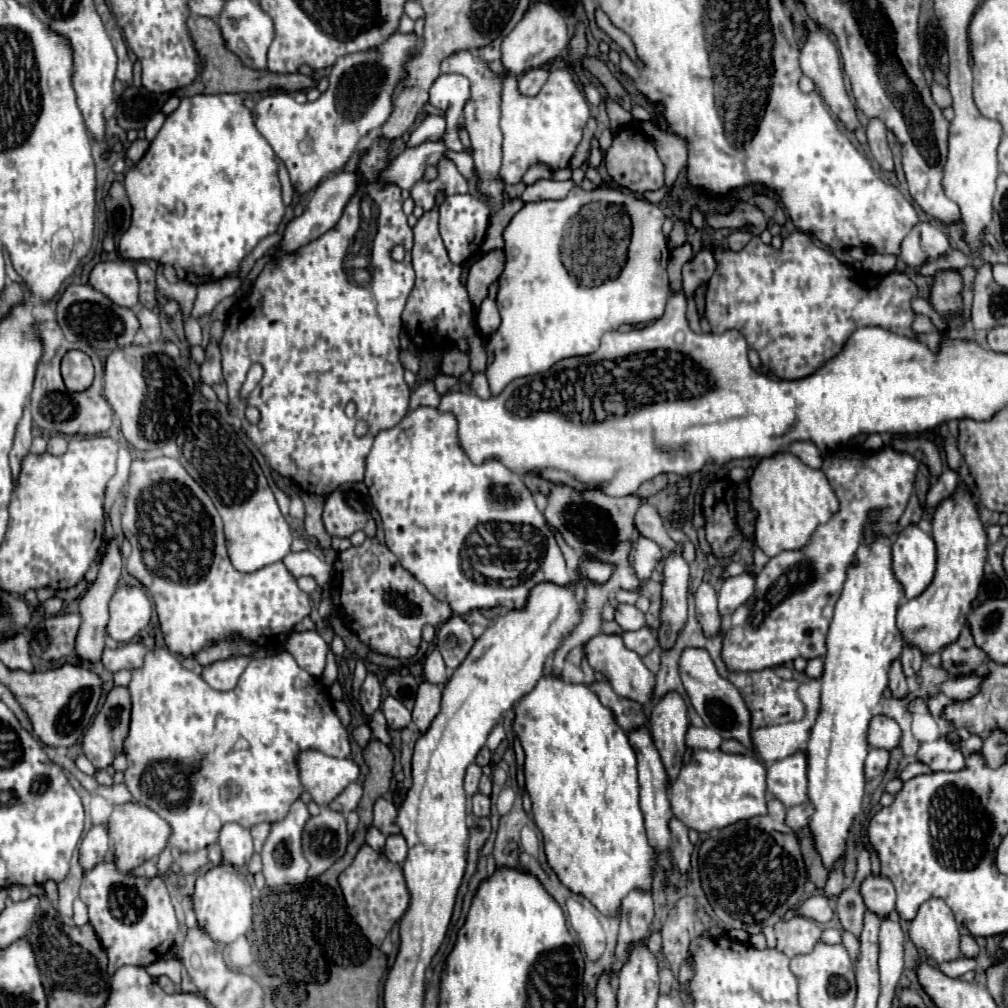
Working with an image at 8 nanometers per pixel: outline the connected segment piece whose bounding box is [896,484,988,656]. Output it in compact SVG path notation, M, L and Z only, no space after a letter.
M958 484L956 492L938 504L932 518L932 536L938 550L934 580L918 598L904 602L898 608L896 618L904 640L912 646L918 646L928 656L958 640L960 630L966 624L966 614L984 576L988 536L986 526L980 520L974 492L966 484Z

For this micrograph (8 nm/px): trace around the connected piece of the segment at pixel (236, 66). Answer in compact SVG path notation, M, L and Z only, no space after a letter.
M190 16L188 18L188 28L194 38L194 46L200 54L200 60L204 62L200 66L200 76L196 82L192 82L186 88L180 88L176 94L182 96L196 96L196 94L224 94L224 92L272 92L272 90L284 90L284 92L300 92L308 90L314 86L312 76L304 76L300 72L296 74L274 74L270 70L254 70L242 64L242 60L234 54L228 52L224 38L220 36L220 28L216 28L216 22L212 18L204 16Z

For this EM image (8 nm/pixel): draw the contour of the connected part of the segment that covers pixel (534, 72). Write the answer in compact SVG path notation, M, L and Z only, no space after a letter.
M532 68L518 80L518 88L520 88L522 94L534 96L534 94L540 92L540 88L546 84L546 80L548 80L546 68Z

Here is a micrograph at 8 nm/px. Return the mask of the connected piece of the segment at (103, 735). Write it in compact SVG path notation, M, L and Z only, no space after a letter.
M112 688L104 706L94 716L82 740L82 752L96 770L112 766L118 754L124 754L124 740L130 728L130 694L128 688Z

